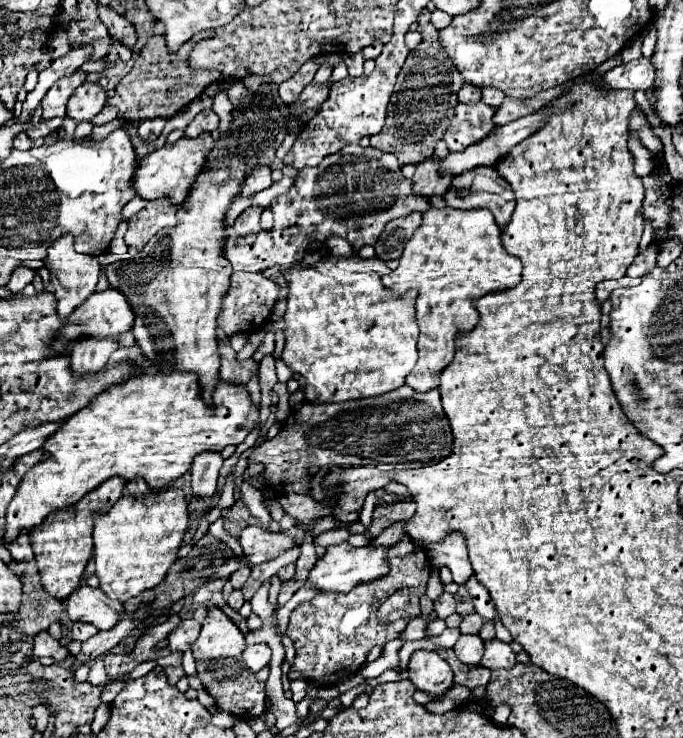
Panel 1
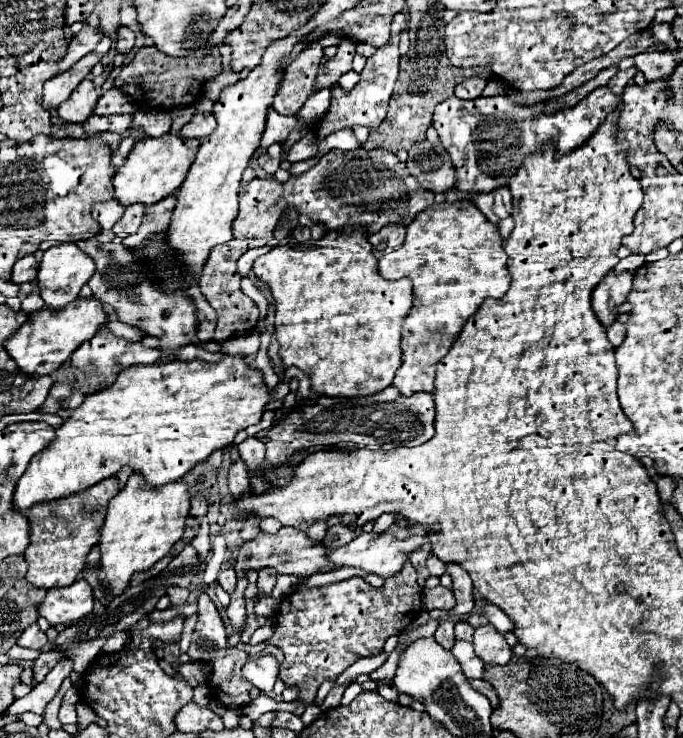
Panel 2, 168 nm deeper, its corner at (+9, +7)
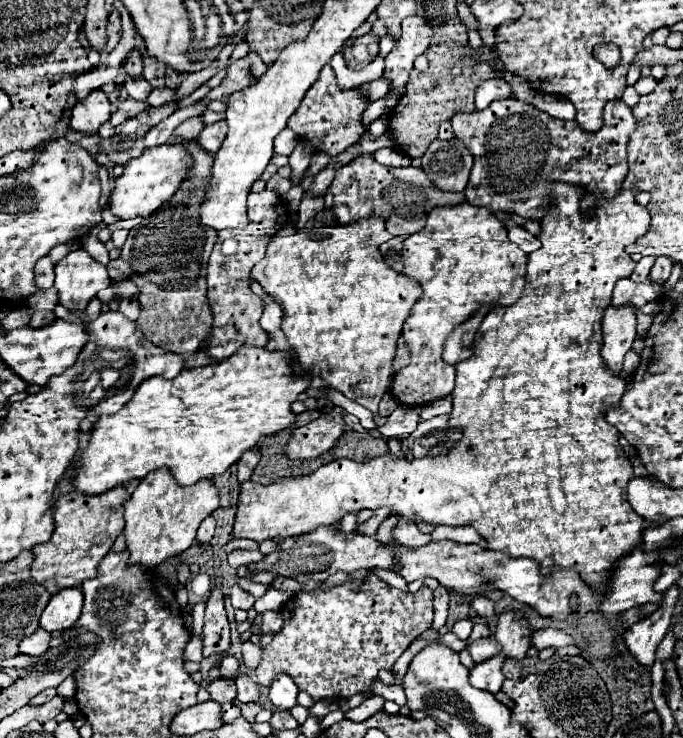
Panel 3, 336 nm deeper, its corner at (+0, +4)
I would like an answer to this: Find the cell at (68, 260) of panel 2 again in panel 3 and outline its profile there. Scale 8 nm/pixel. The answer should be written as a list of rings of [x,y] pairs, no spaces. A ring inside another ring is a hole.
[[[71,251],[55,265],[55,287],[59,291],[59,303],[71,311],[81,311],[89,301],[105,287],[111,285],[111,277],[105,265],[97,263],[87,251]]]

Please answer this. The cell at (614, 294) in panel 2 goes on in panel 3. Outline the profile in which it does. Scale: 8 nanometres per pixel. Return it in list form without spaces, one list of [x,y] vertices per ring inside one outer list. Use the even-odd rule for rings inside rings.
[[[625,303],[621,307],[607,307],[603,317],[603,347],[601,357],[611,373],[621,373],[625,353],[631,349],[635,339],[635,307]]]

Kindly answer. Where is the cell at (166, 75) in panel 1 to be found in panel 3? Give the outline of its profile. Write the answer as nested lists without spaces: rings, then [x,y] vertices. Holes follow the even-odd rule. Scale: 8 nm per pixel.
[[[235,61],[227,67],[227,77],[223,83],[215,89],[215,99],[227,103],[231,93],[241,91],[251,85],[251,67],[245,61]]]

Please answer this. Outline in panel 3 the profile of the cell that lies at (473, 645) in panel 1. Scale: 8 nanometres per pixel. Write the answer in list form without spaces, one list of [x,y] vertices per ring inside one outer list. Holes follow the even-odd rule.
[[[501,653],[497,657],[485,661],[485,663],[477,663],[475,669],[471,669],[471,675],[469,675],[471,685],[495,695],[501,689],[503,681],[505,681],[505,675],[501,671],[505,659],[506,655]]]

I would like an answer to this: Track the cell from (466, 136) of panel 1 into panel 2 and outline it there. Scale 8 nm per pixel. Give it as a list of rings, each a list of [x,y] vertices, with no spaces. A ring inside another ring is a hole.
[[[608,86],[596,88],[574,108],[560,110],[556,114],[540,114],[534,106],[514,104],[508,96],[490,98],[446,98],[434,110],[434,128],[440,136],[442,146],[448,150],[452,164],[456,166],[456,188],[462,192],[490,192],[504,178],[510,178],[520,166],[524,154],[538,150],[546,142],[558,146],[558,154],[582,146],[582,142],[602,124],[602,118],[620,104],[620,98],[612,94]]]

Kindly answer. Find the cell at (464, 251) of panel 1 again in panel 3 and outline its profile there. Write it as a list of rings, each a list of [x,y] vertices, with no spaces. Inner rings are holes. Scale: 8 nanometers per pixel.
[[[461,203],[455,207],[435,207],[427,215],[427,225],[423,227],[423,231],[409,235],[403,241],[403,245],[405,275],[419,281],[423,295],[417,299],[417,303],[411,309],[411,315],[403,325],[403,339],[411,349],[411,363],[395,375],[391,395],[401,405],[421,407],[449,395],[455,387],[455,367],[447,365],[441,359],[443,341],[447,339],[447,333],[451,333],[451,329],[455,329],[463,321],[467,321],[483,305],[513,305],[521,297],[521,291],[525,287],[529,255],[509,241],[507,227],[489,209],[475,207],[469,203]]]

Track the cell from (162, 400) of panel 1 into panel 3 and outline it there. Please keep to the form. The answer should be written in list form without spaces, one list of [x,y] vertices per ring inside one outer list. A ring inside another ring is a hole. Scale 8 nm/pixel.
[[[243,347],[239,349],[235,355],[231,355],[229,359],[225,361],[219,361],[219,363],[211,363],[211,365],[205,365],[205,367],[197,367],[197,369],[183,369],[183,373],[179,373],[179,377],[167,381],[163,377],[155,377],[155,381],[143,381],[143,385],[139,385],[139,389],[135,391],[135,397],[121,409],[117,411],[115,415],[107,415],[107,417],[101,417],[91,435],[89,435],[89,445],[83,453],[79,453],[75,457],[75,471],[77,471],[77,477],[73,481],[75,489],[81,491],[81,493],[87,493],[87,495],[97,495],[97,493],[105,493],[117,485],[125,485],[127,481],[133,481],[133,479],[145,479],[151,471],[159,469],[159,467],[169,467],[173,477],[177,479],[179,485],[193,485],[201,479],[211,479],[215,475],[221,475],[223,471],[227,471],[233,463],[237,463],[241,459],[241,455],[253,447],[257,447],[257,443],[261,441],[261,437],[267,437],[267,435],[275,435],[287,427],[291,427],[295,423],[295,413],[291,411],[291,403],[297,401],[299,393],[303,393],[309,383],[311,383],[311,375],[295,375],[293,367],[291,367],[291,361],[293,361],[293,355],[285,355],[281,351],[269,351],[265,347]]]

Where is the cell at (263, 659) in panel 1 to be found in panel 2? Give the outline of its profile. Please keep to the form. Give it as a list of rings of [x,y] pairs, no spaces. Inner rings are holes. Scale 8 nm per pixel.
[[[260,654],[254,660],[248,660],[242,668],[242,676],[260,688],[264,694],[270,694],[278,678],[278,664],[272,654]]]

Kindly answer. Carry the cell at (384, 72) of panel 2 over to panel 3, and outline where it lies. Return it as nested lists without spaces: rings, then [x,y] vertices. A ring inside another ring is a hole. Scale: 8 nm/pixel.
[[[413,15],[403,19],[403,33],[397,39],[393,51],[385,57],[385,77],[391,79],[391,87],[399,89],[407,83],[415,57],[423,55],[431,45],[433,29],[425,17]]]

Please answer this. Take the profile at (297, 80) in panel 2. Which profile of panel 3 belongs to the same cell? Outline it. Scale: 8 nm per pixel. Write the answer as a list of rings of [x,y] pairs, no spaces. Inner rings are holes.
[[[325,65],[323,73],[319,75],[319,81],[303,97],[299,111],[295,111],[295,115],[289,117],[287,127],[293,129],[297,137],[309,141],[315,151],[335,157],[343,153],[347,147],[355,145],[361,139],[361,135],[367,131],[361,125],[365,109],[367,109],[367,97],[359,89],[351,89],[351,91],[339,89],[331,65]]]

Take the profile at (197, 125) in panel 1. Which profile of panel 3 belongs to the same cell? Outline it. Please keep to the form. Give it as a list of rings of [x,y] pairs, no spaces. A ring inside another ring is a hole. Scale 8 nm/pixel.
[[[217,121],[213,125],[207,125],[203,129],[203,133],[199,133],[199,145],[203,145],[203,149],[207,149],[209,153],[215,155],[225,137],[227,137],[227,123],[225,121]]]

